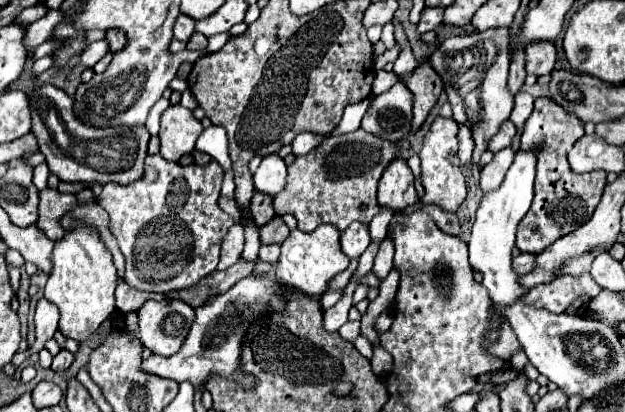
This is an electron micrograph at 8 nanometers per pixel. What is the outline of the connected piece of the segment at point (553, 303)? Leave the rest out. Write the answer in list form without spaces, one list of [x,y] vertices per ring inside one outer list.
[[[583,274],[579,278],[561,276],[559,280],[553,280],[549,284],[533,286],[525,296],[525,302],[529,306],[537,306],[537,308],[545,308],[555,314],[561,314],[575,298],[579,296],[595,298],[599,292],[601,292],[601,286],[589,274]]]

